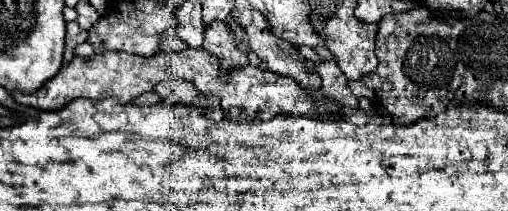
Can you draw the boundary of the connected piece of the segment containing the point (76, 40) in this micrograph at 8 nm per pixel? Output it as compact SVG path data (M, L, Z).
M77 22L67 24L67 36L65 36L65 54L63 54L63 64L69 64L73 60L73 50L77 44L83 44L87 40L87 32L79 28Z

